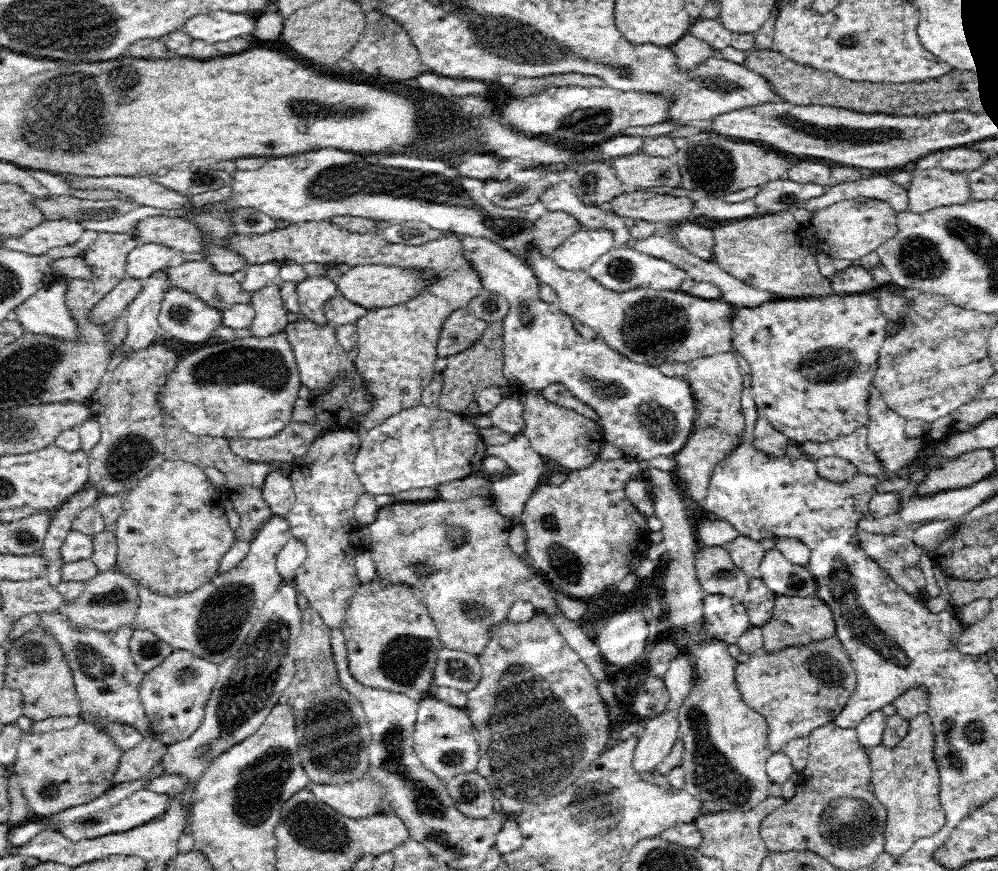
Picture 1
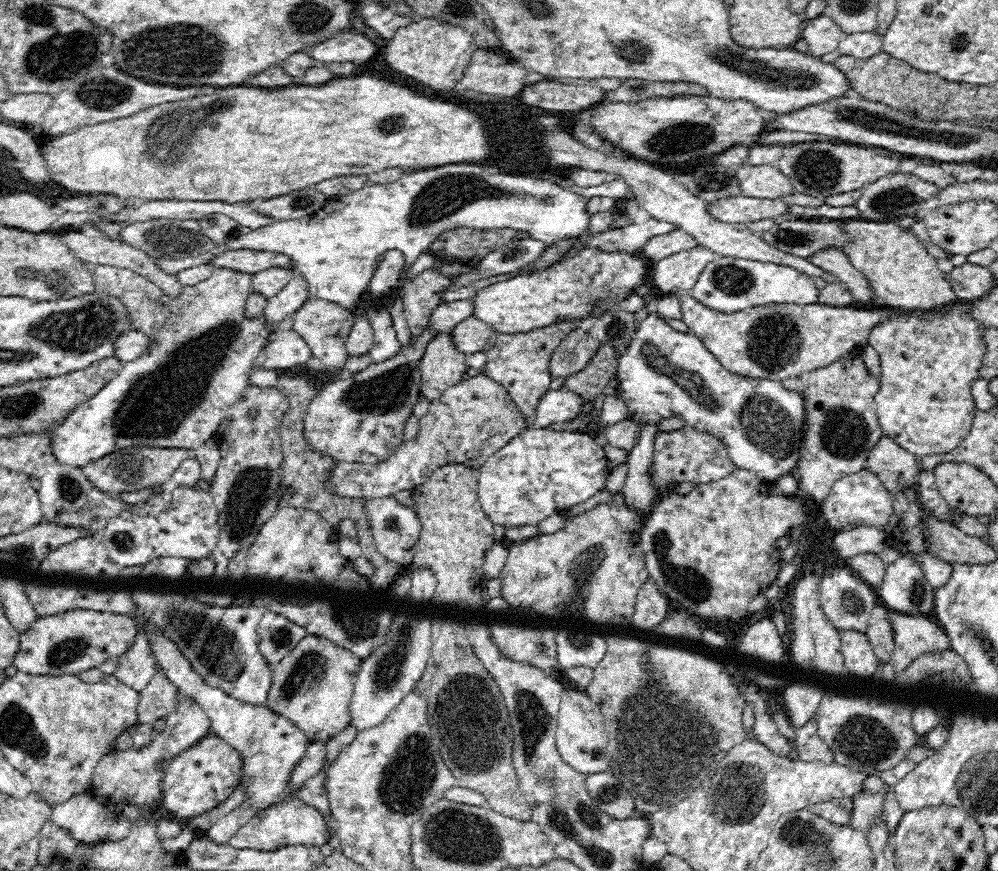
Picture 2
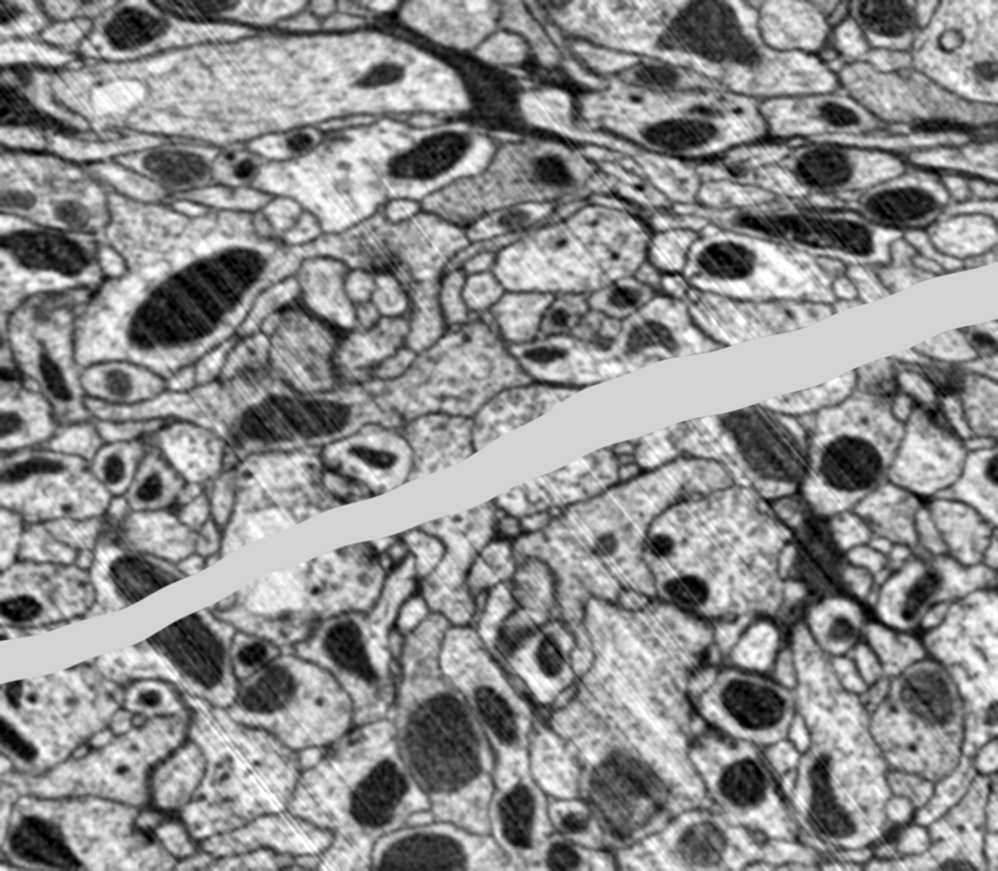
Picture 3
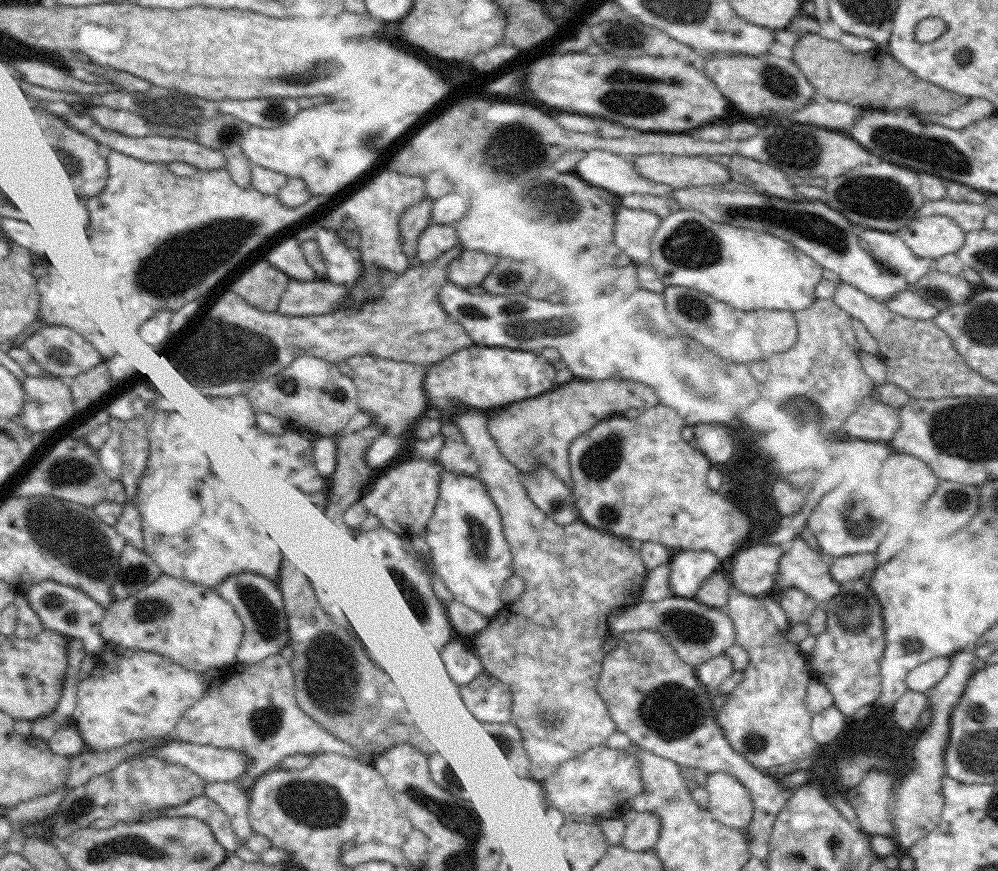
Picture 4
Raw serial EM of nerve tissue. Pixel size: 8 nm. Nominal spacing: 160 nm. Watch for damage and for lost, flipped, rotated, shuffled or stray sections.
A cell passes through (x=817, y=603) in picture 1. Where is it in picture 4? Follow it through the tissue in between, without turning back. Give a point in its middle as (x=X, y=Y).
(x=802, y=571)

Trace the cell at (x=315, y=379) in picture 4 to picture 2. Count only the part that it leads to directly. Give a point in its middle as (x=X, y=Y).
(x=396, y=530)

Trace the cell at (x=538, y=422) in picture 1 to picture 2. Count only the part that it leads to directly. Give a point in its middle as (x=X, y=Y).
(x=685, y=455)

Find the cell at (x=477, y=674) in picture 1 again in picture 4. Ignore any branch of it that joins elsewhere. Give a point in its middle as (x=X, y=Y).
(x=468, y=550)

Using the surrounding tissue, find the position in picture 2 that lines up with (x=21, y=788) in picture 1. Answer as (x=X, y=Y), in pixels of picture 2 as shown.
(x=153, y=802)

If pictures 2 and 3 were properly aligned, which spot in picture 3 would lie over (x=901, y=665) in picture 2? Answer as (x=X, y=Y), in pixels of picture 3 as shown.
(x=886, y=681)

